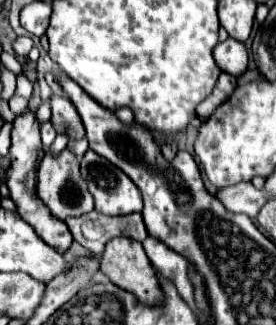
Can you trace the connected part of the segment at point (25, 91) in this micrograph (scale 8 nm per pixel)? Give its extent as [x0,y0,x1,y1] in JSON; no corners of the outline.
[16,73,33,99]

